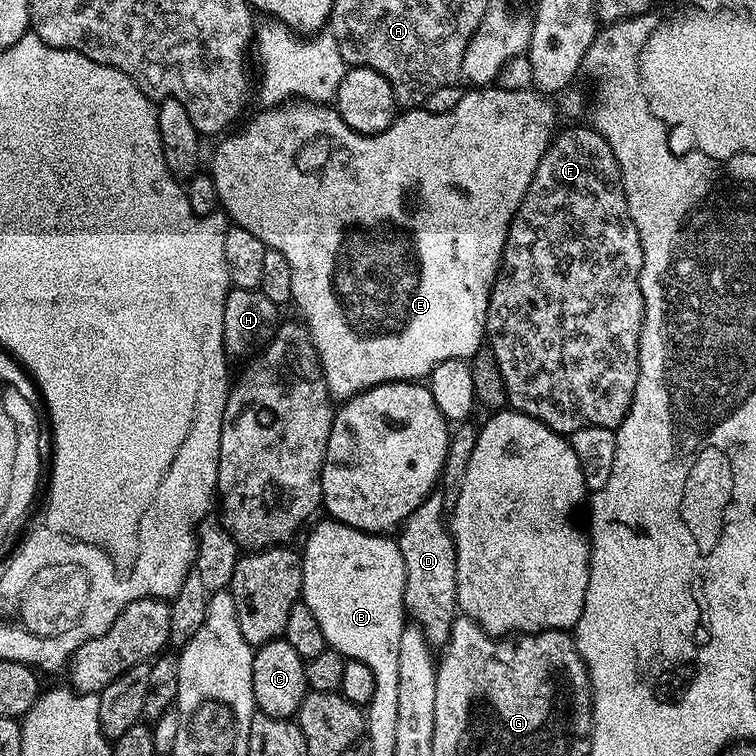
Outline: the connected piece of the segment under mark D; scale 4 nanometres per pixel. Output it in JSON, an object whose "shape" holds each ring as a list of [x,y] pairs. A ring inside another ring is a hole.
{"shape":[[[433,490],[398,529],[398,543],[406,570],[404,607],[411,623],[417,624],[429,645],[443,646],[450,639],[452,621],[456,619],[456,545],[446,523],[442,494]]]}

